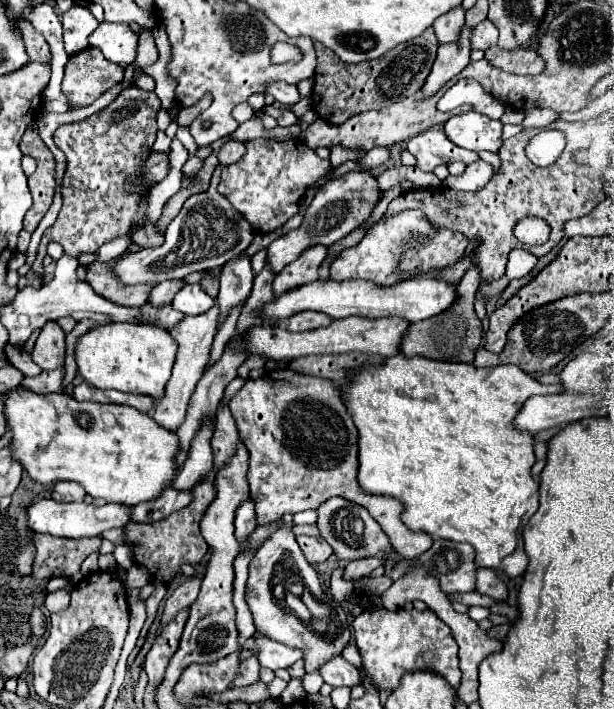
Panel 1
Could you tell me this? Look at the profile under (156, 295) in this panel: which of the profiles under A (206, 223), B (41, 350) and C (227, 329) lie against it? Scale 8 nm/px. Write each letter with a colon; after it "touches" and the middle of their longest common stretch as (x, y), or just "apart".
A: touches (167, 279)
B: apart
C: apart

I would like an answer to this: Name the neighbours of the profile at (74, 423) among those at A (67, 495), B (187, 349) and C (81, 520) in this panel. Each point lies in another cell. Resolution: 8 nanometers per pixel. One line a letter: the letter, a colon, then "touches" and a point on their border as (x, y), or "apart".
A: touches (72, 481)
B: touches (161, 425)
C: touches (118, 503)

